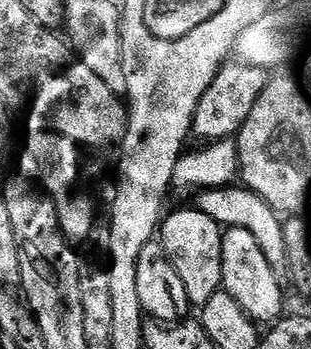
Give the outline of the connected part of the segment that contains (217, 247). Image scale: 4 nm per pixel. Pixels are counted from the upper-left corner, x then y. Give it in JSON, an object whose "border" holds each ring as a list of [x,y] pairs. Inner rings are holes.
{"border":[[[198,207],[183,208],[180,212],[168,211],[161,221],[161,243],[173,270],[177,270],[177,278],[181,278],[181,286],[185,286],[188,305],[202,306],[209,302],[223,287],[221,274],[221,246],[224,229],[209,214],[200,212]]]}

